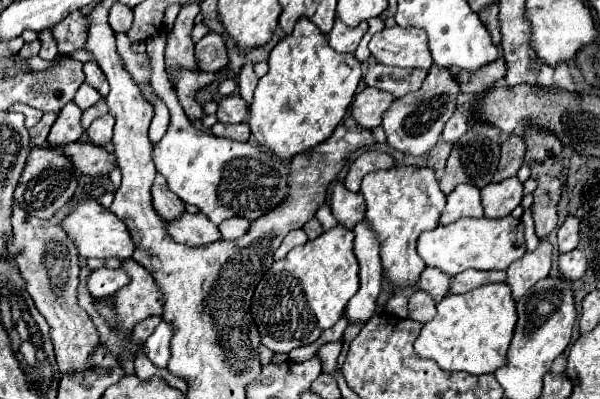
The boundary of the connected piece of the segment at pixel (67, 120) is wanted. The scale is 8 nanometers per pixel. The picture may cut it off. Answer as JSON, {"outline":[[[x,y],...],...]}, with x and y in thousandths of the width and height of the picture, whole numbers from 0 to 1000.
{"outline":[[[122,256],[108,261],[98,281],[98,296],[92,301],[85,331],[82,331],[82,361],[95,366],[95,361],[115,361],[115,356],[128,356],[138,341],[138,316],[135,316],[135,286],[138,276],[132,266],[125,266]]]}

